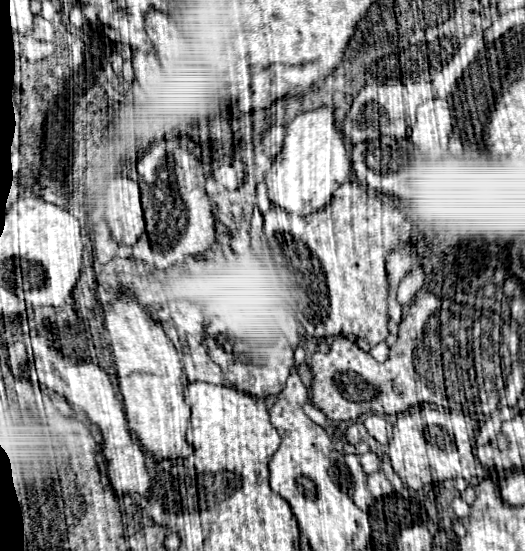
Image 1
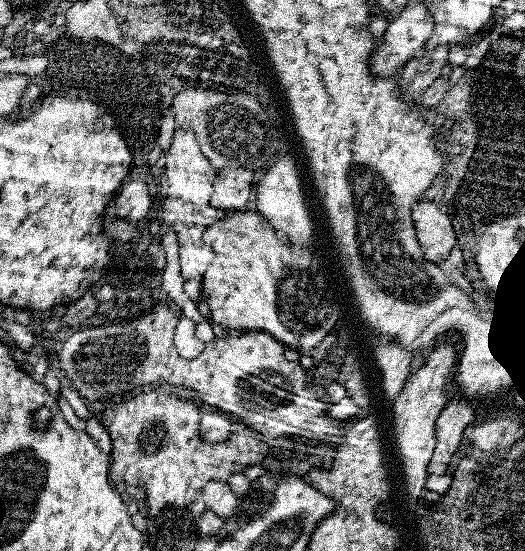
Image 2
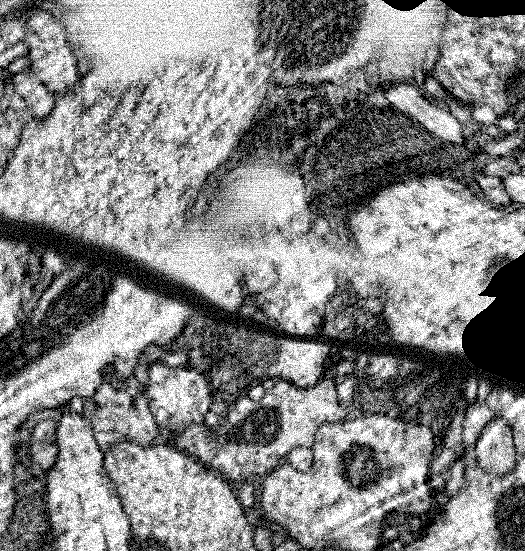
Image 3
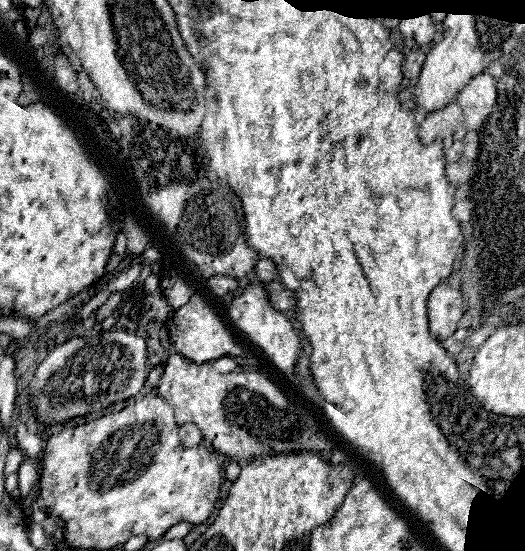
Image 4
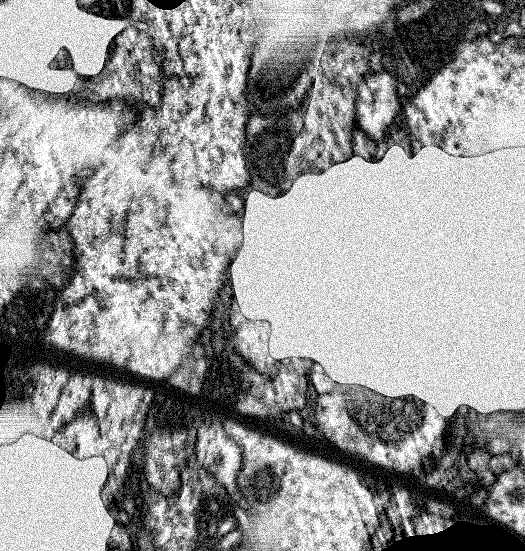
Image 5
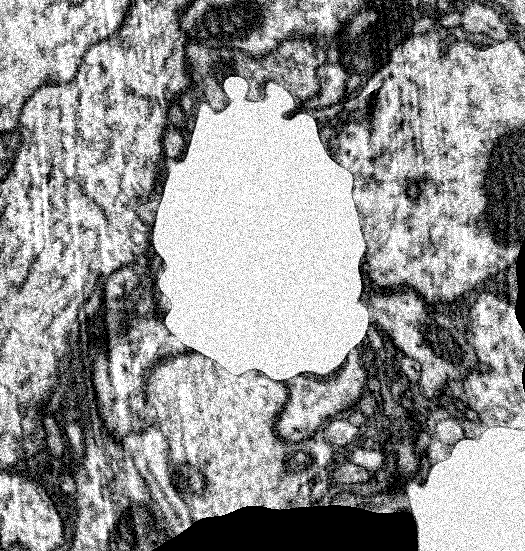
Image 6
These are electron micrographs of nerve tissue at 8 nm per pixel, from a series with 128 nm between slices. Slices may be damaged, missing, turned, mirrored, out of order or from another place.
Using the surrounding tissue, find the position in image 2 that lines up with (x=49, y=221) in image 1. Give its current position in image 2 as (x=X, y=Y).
(x=507, y=234)

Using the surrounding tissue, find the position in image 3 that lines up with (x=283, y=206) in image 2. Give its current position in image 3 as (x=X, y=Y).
(x=228, y=290)

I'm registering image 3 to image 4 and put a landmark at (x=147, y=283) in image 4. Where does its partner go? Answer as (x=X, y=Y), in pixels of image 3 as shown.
(x=335, y=327)

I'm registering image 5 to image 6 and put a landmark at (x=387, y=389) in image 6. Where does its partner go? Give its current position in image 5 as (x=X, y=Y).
(x=456, y=444)

